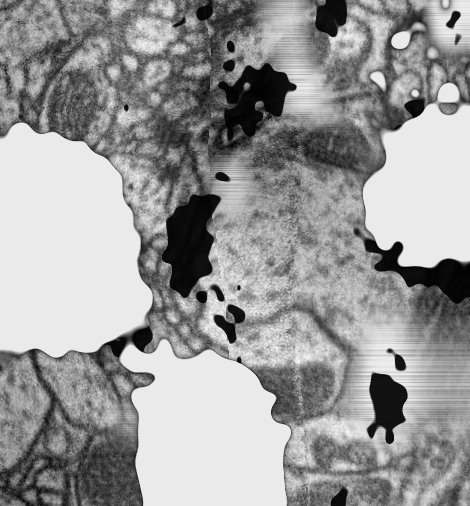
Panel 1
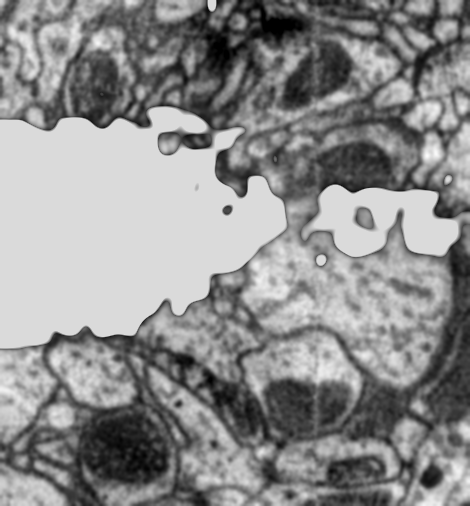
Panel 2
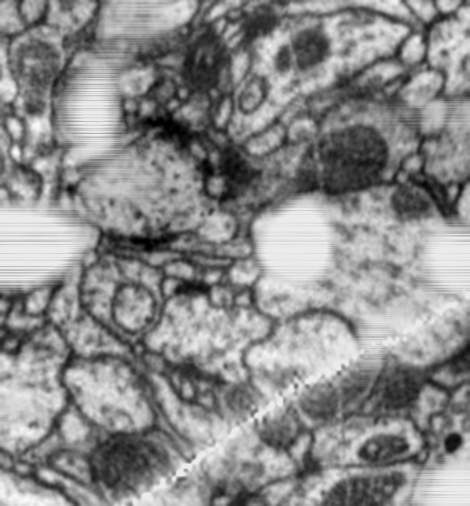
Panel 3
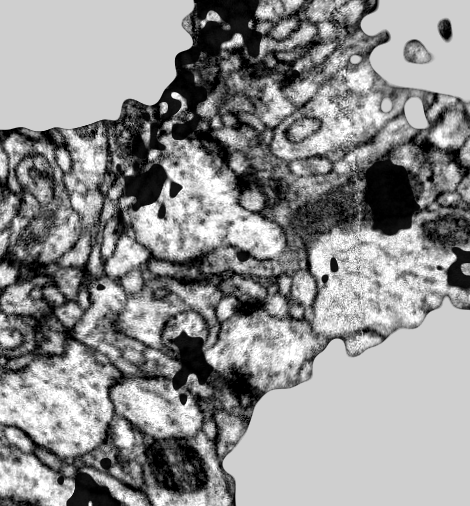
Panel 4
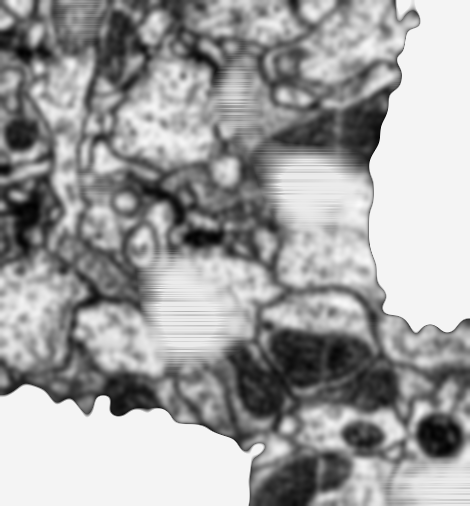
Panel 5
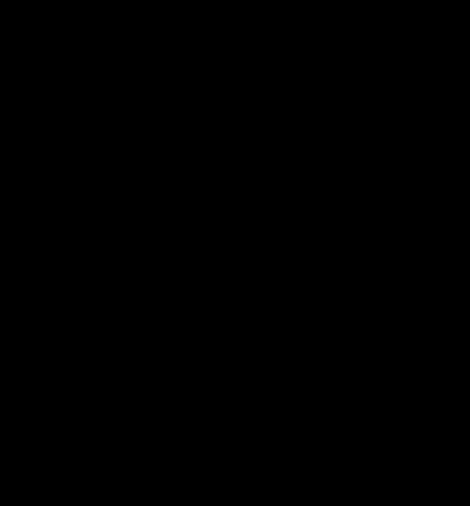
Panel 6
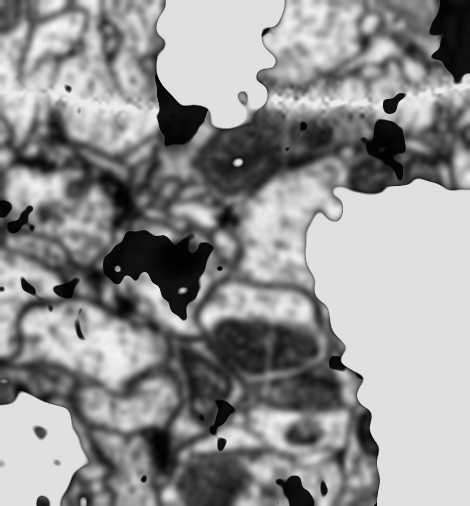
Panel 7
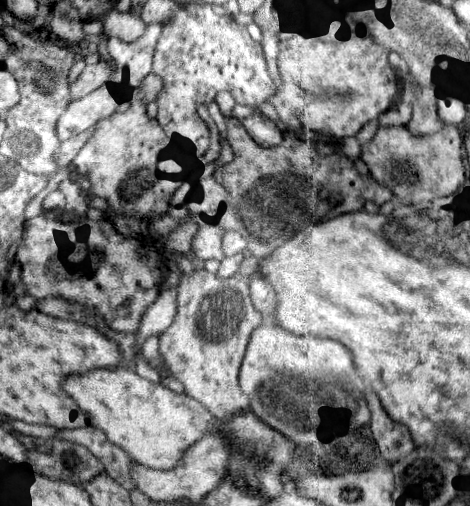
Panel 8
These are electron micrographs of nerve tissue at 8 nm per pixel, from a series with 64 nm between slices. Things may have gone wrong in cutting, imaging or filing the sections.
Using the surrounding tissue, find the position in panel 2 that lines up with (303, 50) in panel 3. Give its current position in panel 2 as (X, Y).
(326, 74)

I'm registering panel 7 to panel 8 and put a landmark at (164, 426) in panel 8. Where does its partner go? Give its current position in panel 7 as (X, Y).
(131, 357)

